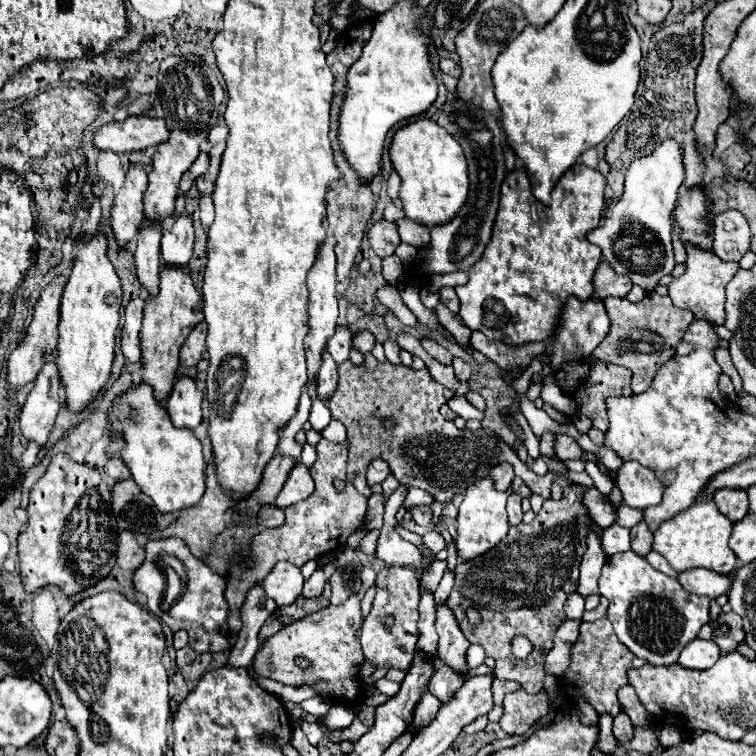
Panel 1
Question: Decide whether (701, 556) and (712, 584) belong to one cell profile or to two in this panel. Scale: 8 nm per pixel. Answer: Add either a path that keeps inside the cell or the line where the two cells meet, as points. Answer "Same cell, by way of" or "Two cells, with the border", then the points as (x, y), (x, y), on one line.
Two cells, with the border (677, 573), (691, 569), (708, 569), (714, 572), (718, 572), (719, 575), (731, 577)

